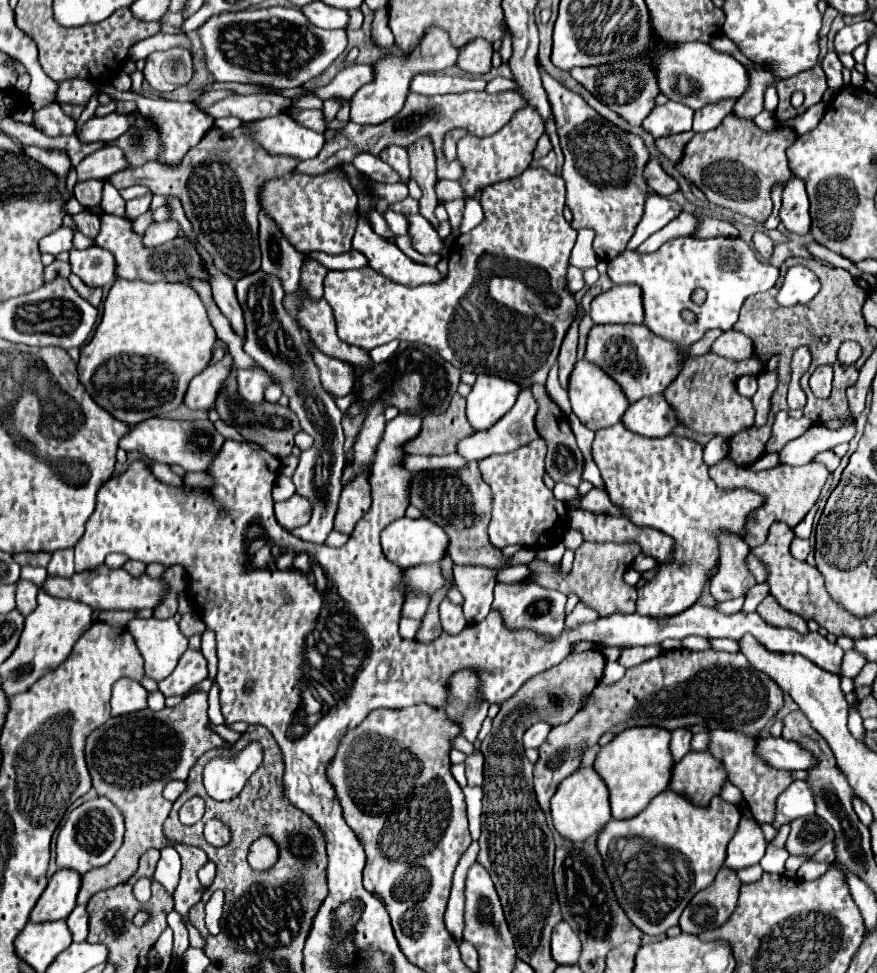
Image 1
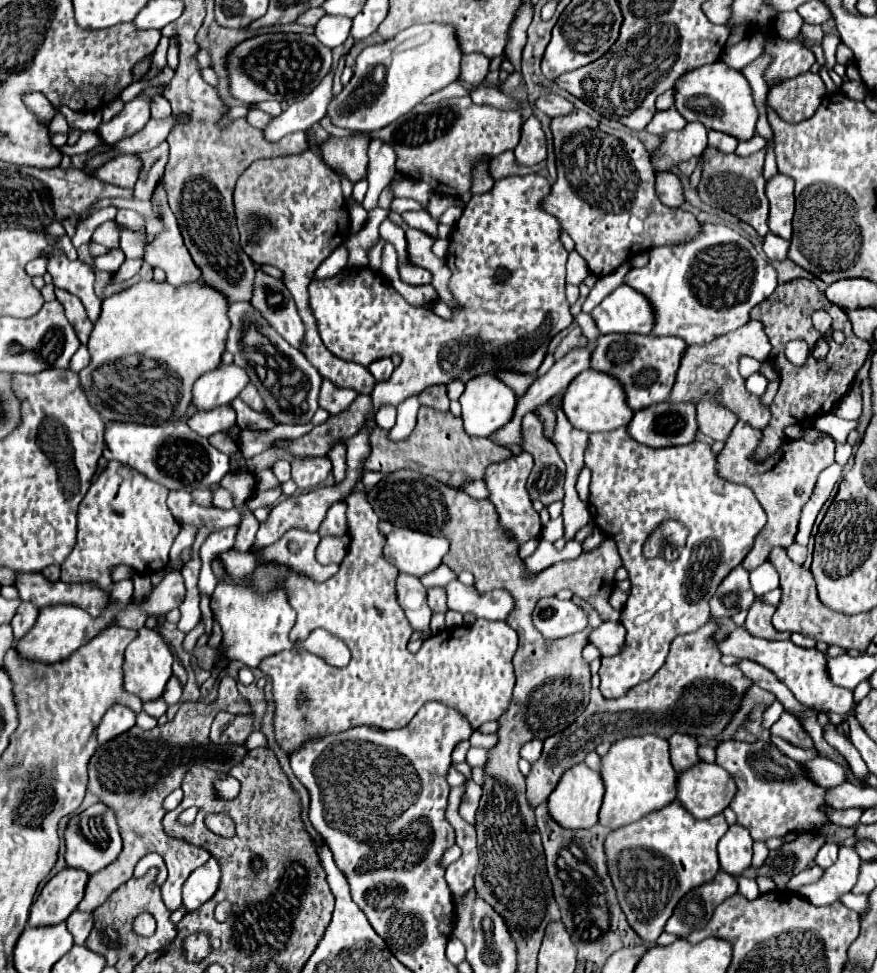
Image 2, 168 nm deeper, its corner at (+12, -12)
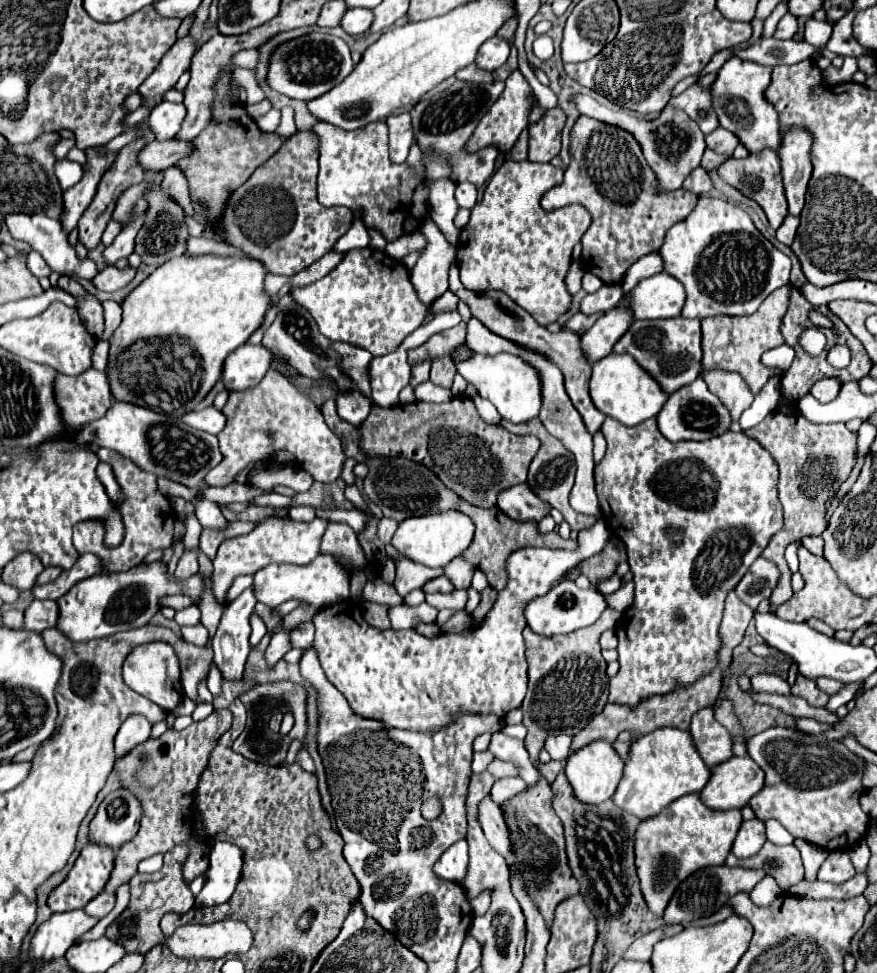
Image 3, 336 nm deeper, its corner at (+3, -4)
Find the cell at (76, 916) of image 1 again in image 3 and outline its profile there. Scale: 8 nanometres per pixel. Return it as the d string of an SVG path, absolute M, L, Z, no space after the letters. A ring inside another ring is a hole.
M100 892L94 900L90 900L88 904L86 904L86 912L90 914L90 916L96 916L98 920L100 918L104 918L112 908L114 908L114 902L116 902L116 896L108 896L106 892Z

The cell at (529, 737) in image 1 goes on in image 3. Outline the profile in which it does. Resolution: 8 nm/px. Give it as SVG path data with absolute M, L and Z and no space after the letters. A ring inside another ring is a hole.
M570 734L548 736L548 740L544 742L544 750L552 756L552 760L560 760L560 758L566 758L568 756L570 742L572 742L572 736Z

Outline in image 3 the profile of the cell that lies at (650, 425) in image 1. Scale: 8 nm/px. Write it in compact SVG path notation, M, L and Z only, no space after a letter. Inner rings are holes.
M698 376L692 384L686 384L684 388L672 392L668 400L664 402L664 408L656 416L658 430L672 442L678 440L708 440L712 436L720 436L730 426L728 410L720 404L720 400L710 394L704 380Z

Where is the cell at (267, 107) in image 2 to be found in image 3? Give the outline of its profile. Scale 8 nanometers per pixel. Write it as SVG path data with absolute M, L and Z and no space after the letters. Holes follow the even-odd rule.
M286 106L281 110L281 122L280 126L276 130L276 134L280 134L286 138L291 137L297 132L297 128L294 121L294 111L291 107Z

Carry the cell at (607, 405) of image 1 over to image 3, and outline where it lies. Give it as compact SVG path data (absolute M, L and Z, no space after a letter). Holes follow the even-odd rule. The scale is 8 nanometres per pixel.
M608 354L592 366L590 398L596 404L596 410L600 410L604 416L622 422L624 426L634 426L656 416L662 404L668 400L668 394L662 392L658 382L648 372L644 372L632 356Z

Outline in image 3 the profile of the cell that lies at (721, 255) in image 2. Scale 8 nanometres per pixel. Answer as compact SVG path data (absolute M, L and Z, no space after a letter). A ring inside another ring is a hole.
M700 198L692 214L674 224L664 238L660 248L664 260L664 272L684 284L686 302L682 308L684 318L704 320L708 316L750 316L774 290L790 282L790 258L782 254L770 240L766 240L752 224L750 216L738 206L728 204L720 198Z

